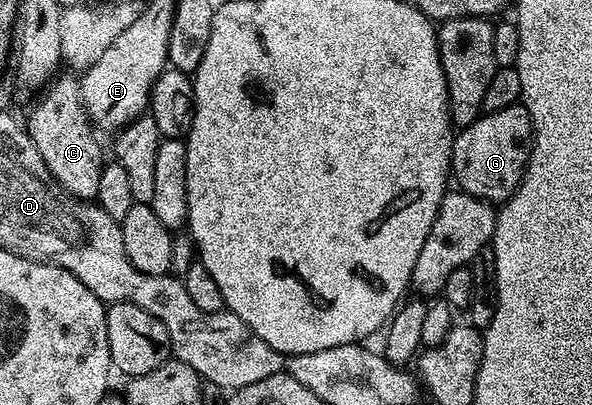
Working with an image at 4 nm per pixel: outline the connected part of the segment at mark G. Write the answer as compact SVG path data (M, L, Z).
M521 103L479 116L476 122L461 129L454 138L452 176L455 181L458 179L457 187L494 206L509 200L526 172L533 138L530 115Z

